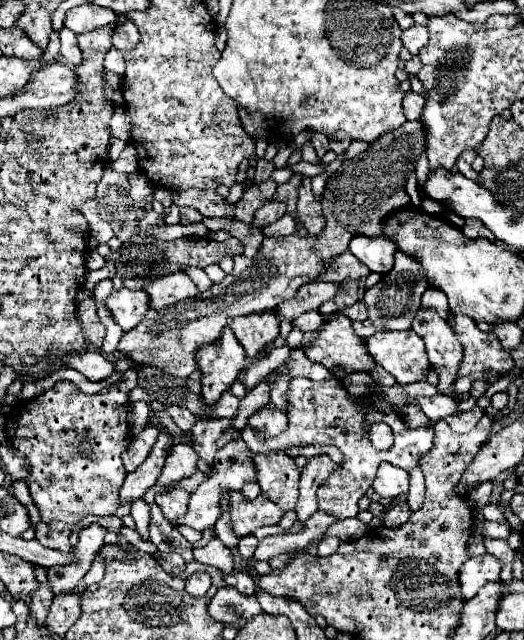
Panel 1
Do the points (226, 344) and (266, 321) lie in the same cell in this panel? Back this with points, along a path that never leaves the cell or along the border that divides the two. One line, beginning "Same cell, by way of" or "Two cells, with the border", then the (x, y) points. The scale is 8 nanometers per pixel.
Two cells, with the border (227, 327), (230, 328), (230, 330), (234, 333), (236, 340), (238, 340), (238, 342), (242, 345), (242, 348), (244, 348), (249, 362)

